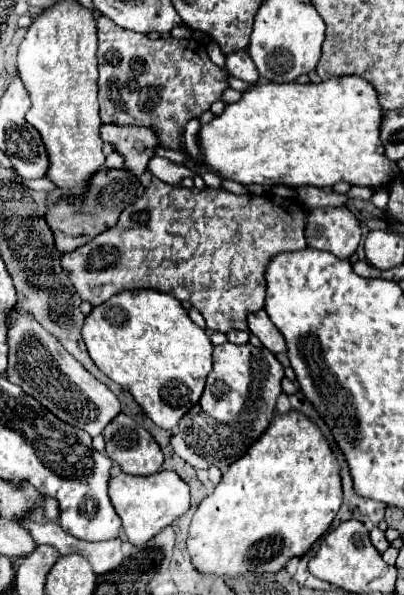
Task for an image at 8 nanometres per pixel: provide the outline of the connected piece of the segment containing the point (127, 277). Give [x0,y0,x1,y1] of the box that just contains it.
[61,177,309,333]

